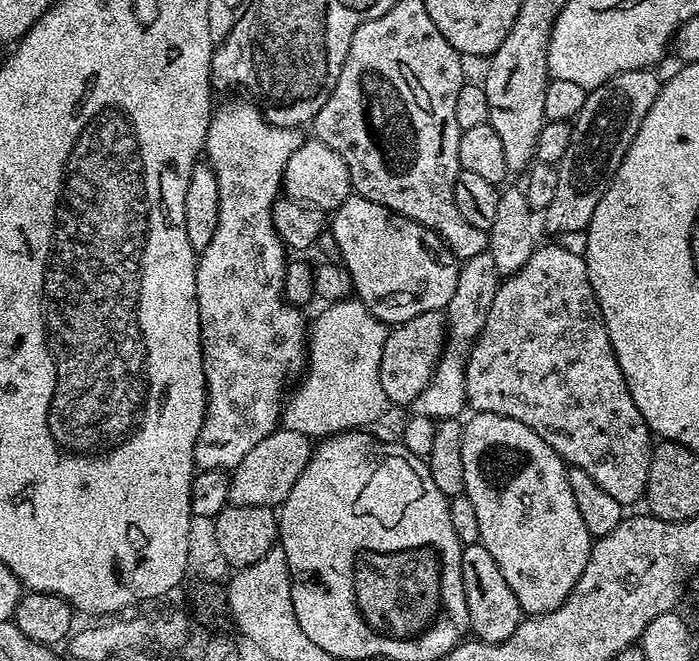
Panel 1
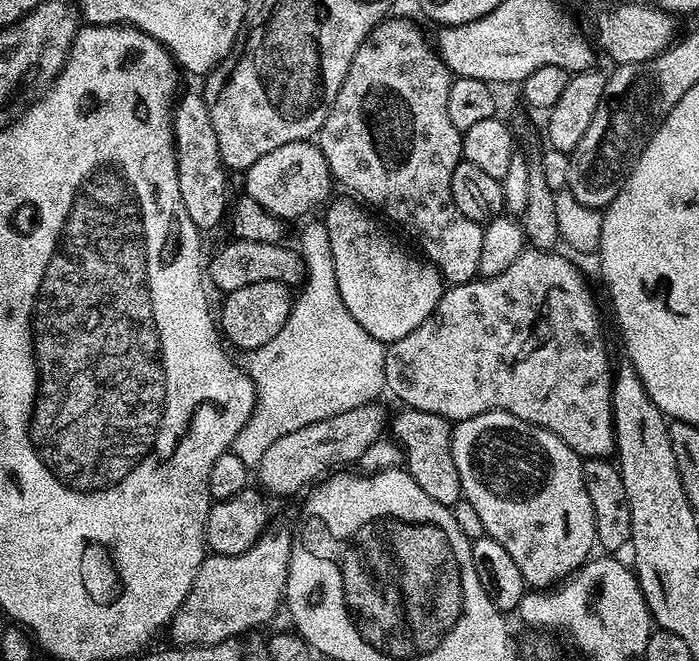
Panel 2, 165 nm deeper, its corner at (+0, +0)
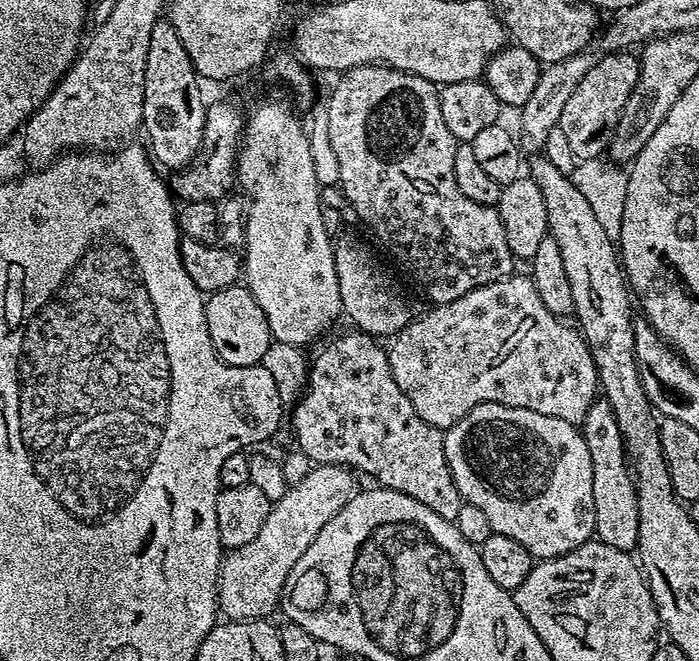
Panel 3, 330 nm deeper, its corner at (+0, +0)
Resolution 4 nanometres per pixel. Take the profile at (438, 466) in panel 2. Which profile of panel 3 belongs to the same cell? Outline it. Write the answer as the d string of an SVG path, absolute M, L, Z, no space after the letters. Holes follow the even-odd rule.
M351 331L330 341L317 354L316 361L311 361L306 387L295 401L296 409L292 412L292 428L296 431L295 447L307 454L313 465L342 464L357 473L365 472L376 479L373 481L377 485L398 490L414 498L414 502L422 502L422 506L434 510L438 518L455 522L458 510L462 510L465 502L460 497L446 462L444 432L430 426L430 422L423 420L418 410L410 406L410 398L406 398L398 382L394 382L385 345L380 345L383 343L378 342L377 337L366 332Z

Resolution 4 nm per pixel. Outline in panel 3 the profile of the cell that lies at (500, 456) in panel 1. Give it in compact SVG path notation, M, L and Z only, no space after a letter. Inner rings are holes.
M479 404L466 414L455 426L444 432L444 445L446 446L446 462L450 466L450 474L460 491L460 497L465 504L478 506L486 514L493 532L506 534L506 538L514 538L514 542L526 546L533 561L553 560L562 554L570 554L578 546L593 539L596 523L594 522L594 470L590 466L590 450L586 450L584 433L577 425L566 422L562 418L554 418L550 414L534 414L534 410L502 406L501 404Z

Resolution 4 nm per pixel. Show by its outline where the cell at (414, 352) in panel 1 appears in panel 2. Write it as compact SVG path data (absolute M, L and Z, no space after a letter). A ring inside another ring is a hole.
M529 247L518 259L510 262L502 274L487 278L477 278L469 284L453 284L445 287L438 306L406 338L398 338L393 344L384 349L386 358L385 389L393 392L401 401L401 405L418 410L426 410L430 414L438 414L449 422L469 420L483 412L509 412L514 418L522 418L522 422L533 424L554 433L570 450L574 450L581 458L608 458L616 450L616 431L612 417L612 378L613 365L608 365L604 357L604 340L600 337L600 312L592 301L592 292L584 281L584 276L564 256L559 256L559 251L539 252L537 248Z

